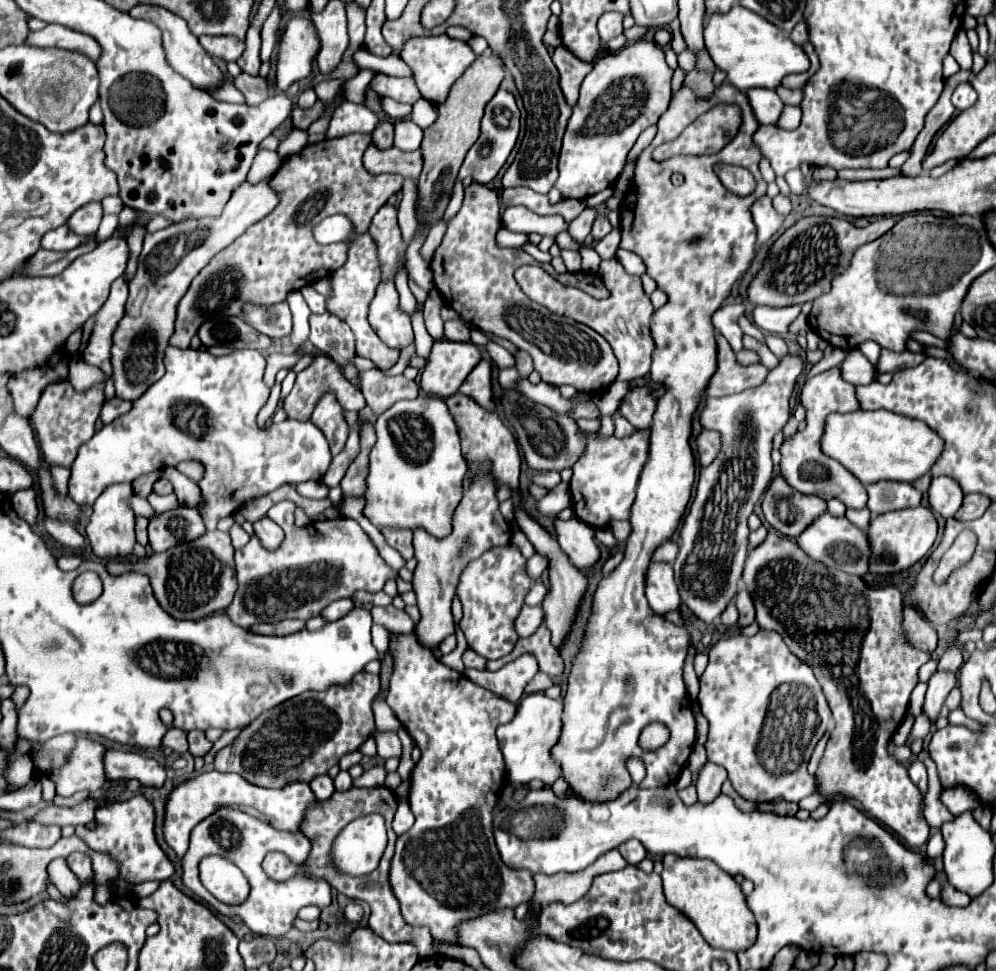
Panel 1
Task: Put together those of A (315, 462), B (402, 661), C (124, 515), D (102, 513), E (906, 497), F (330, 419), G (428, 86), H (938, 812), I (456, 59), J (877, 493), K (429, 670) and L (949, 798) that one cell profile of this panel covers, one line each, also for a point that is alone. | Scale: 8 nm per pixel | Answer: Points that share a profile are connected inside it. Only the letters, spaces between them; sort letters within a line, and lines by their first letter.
A
B K
C D
E J
F
G I
H
L

